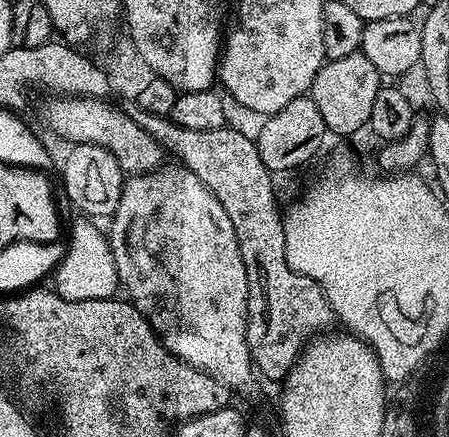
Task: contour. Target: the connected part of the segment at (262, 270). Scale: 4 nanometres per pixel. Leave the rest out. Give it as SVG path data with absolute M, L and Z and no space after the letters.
M129 98L123 104L126 114L166 153L174 156L174 161L180 162L187 171L195 174L203 185L211 190L211 194L219 200L231 223L235 226L235 238L239 242L239 254L243 258L243 270L247 270L247 346L253 359L254 369L262 377L269 380L284 381L285 376L301 357L305 345L318 334L325 334L335 324L333 307L327 302L323 290L311 279L303 274L293 272L291 266L287 266L287 254L285 253L285 221L282 209L277 209L277 192L273 189L274 173L263 166L263 158L259 158L257 141L252 135L244 136L237 128L226 126L215 130L187 130L185 126L179 126L169 116L151 114L138 106L136 99Z

